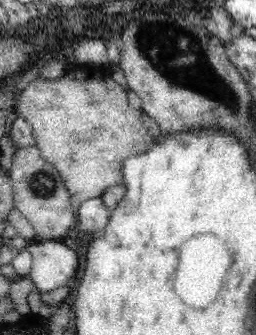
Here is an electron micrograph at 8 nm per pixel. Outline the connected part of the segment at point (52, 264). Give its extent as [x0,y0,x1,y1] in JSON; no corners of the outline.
[23,240,78,295]

